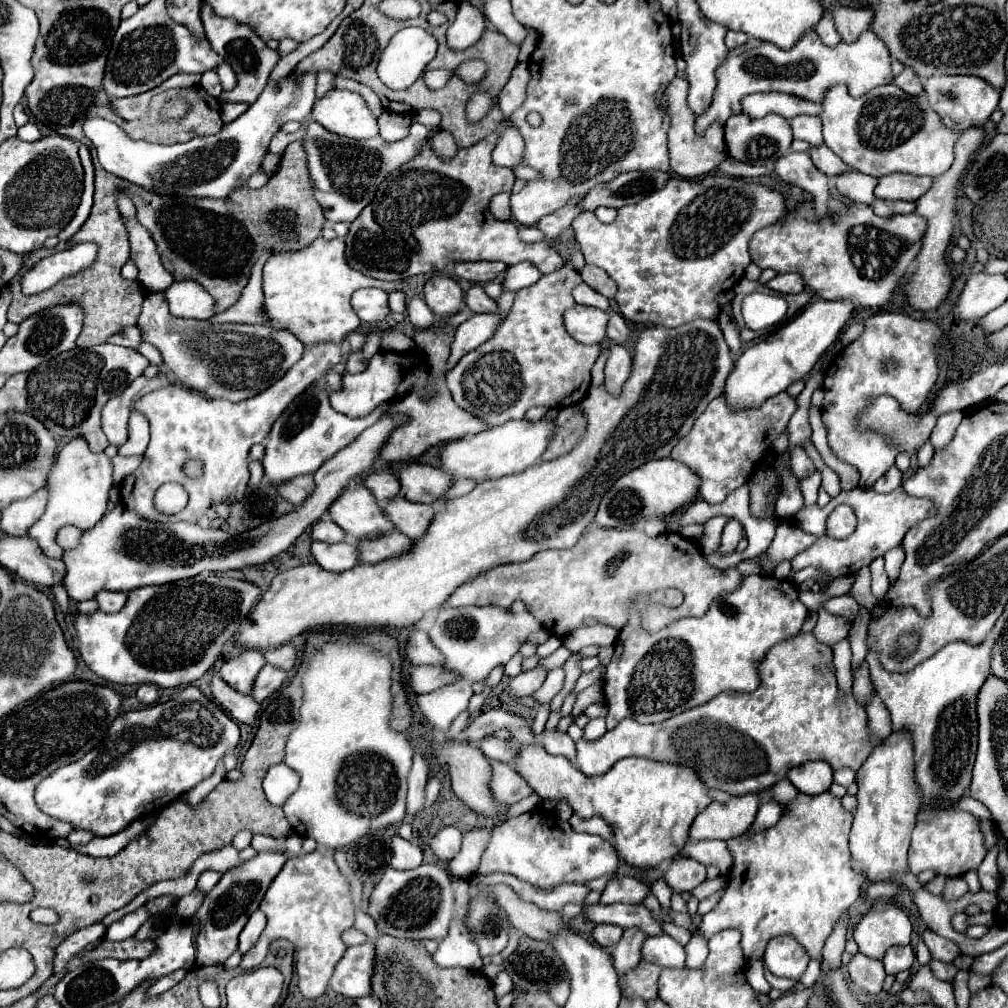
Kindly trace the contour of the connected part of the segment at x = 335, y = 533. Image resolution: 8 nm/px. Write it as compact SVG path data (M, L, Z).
M324 517L312 525L312 539L322 541L322 543L340 543L346 539L346 535L344 535L344 531L340 531L340 527L336 523L332 523L328 517Z

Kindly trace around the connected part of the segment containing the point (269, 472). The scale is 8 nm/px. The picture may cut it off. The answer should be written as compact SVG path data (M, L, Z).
M316 381L302 395L298 395L276 419L276 423L266 439L266 455L262 459L266 479L270 483L278 485L296 475L318 471L326 459L330 459L334 453L338 453L348 443L352 443L352 439L356 439L356 435L360 435L364 429L372 427L384 415L386 407L388 405L384 403L366 417L350 419L332 409L328 389L324 389L324 385L320 381Z

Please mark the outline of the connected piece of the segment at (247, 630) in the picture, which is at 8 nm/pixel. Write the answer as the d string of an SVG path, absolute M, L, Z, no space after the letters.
M696 319L696 321L690 321L690 323L680 325L680 327L676 327L676 329L668 329L668 327L662 327L662 325L648 325L648 327L638 335L638 339L636 339L636 343L634 343L634 351L632 351L632 373L630 373L630 377L626 379L626 383L622 385L620 395L608 393L608 391L604 389L604 385L598 385L598 387L596 387L596 385L590 385L588 395L586 395L584 401L580 403L580 409L584 411L584 417L586 417L586 421L588 421L586 433L580 437L580 441L574 445L574 449L572 449L570 453L566 453L566 455L562 455L562 457L558 457L558 459L552 459L552 461L536 463L536 465L528 467L528 471L522 471L520 475L510 475L508 479L498 479L496 483L480 483L480 487L474 487L474 491L470 491L468 495L462 495L462 497L456 497L456 499L448 501L448 503L444 505L444 509L438 511L438 513L434 515L434 519L432 519L432 523L428 525L424 537L416 539L408 551L404 551L404 553L400 553L400 555L396 555L396 557L392 557L392 559L384 559L384 561L374 563L374 565L370 565L370 563L360 563L358 567L352 567L352 569L344 571L344 573L330 573L330 571L324 571L324 569L322 569L320 565L316 565L316 563L298 565L298 567L294 567L294 569L288 569L288 571L284 571L284 573L278 573L278 575L272 579L272 585L268 587L268 591L266 591L266 593L262 595L262 599L252 607L250 615L248 615L248 617L244 619L244 623L240 625L240 631L236 633L232 645L234 645L236 649L260 649L260 651L278 649L278 647L282 647L282 645L286 645L286 643L292 643L292 639L296 639L298 635L308 633L308 631L314 631L314 627L350 627L350 629L356 629L356 631L358 631L358 629L406 629L406 627L416 625L416 623L422 619L422 615L424 615L426 611L436 609L436 607L440 607L442 603L446 603L446 599L448 599L460 585L464 585L466 581L474 579L476 575L480 575L480 573L488 571L488 569L494 569L494 567L498 567L498 565L528 561L528 559L530 559L534 553L538 553L538 551L546 551L546 549L568 549L568 547L572 547L572 545L576 543L576 539L580 537L580 533L584 531L584 527L588 527L588 525L592 523L592 519L594 519L594 515L596 515L596 507L598 507L602 495L608 491L608 487L612 487L612 483L614 483L620 475L624 475L624 473L628 473L628 471L632 471L632 469L636 469L636 467L648 463L650 459L664 459L664 457L668 457L670 451L672 451L672 447L674 447L684 435L688 435L688 431L692 429L696 417L706 409L706 405L722 393L724 379L728 377L728 373L732 371L732 367L734 367L734 361L732 361L732 357L730 357L730 349L728 349L728 345L726 345L724 337L722 337L722 331L720 331L720 327L718 327L718 321L714 321L714 319Z

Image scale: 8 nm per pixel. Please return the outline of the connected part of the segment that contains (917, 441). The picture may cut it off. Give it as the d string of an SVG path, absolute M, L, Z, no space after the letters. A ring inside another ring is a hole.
M888 395L874 397L870 411L862 411L858 417L860 429L870 429L886 437L898 453L916 453L930 437L932 427L916 427L916 417L902 411L900 403Z

